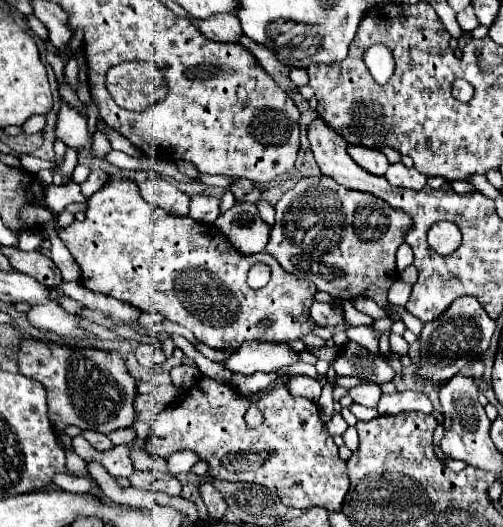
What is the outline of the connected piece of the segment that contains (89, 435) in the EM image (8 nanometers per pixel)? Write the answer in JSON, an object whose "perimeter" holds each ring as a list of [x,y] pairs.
{"perimeter":[[[82,432],[82,436],[84,436],[96,450],[100,450],[100,452],[114,448],[114,444],[110,442],[110,438],[104,436],[104,434],[100,434],[100,432]]]}

